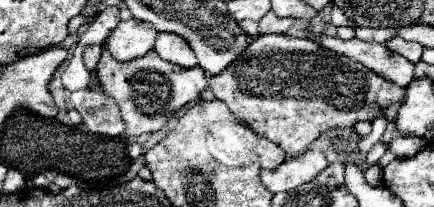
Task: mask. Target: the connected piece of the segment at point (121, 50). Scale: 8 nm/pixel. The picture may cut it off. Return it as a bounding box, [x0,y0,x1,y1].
[104,20,156,62]

